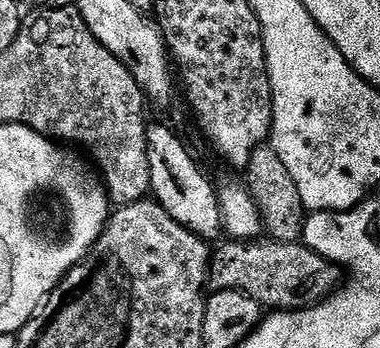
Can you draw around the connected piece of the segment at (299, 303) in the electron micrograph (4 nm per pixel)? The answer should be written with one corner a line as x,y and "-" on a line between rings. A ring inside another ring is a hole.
233,238
219,243
210,253
210,274
208,288
211,293
216,292
243,292
251,296
256,303
261,304
266,310
293,310
296,308
311,308
326,299
331,292
339,287
339,265
331,260
325,260
305,244
279,244
269,238
255,238
252,240
236,240

